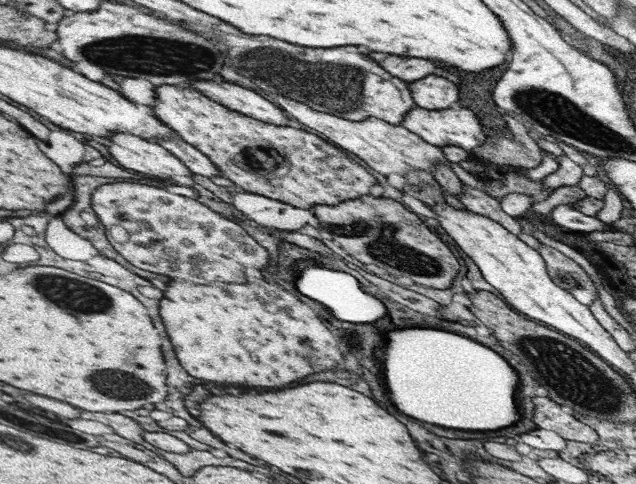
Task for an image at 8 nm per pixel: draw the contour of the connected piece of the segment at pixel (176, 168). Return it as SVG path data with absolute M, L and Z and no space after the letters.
M118 132L102 140L110 155L124 167L138 173L162 177L191 177L194 173L156 141L142 139L133 133Z

